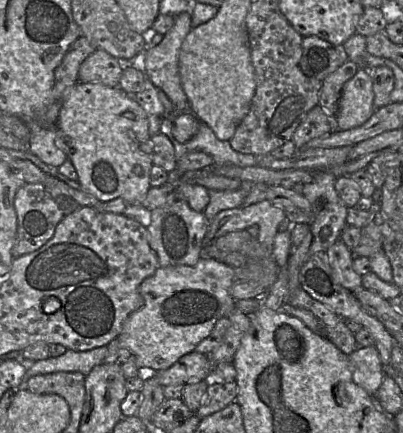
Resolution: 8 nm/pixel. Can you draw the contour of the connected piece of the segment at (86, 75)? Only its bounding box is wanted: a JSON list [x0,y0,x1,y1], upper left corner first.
[78,49,123,87]

